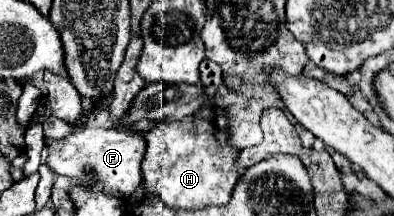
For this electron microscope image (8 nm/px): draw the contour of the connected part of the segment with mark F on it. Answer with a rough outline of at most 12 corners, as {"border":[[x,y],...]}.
{"border":[[84,129],[48,139],[46,165],[128,199],[144,133]]}

